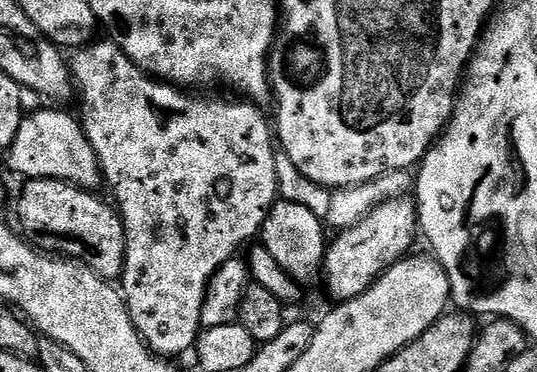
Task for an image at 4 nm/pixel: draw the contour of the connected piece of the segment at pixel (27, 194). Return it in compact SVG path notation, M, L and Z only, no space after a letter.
M37 177L24 185L27 186L19 193L18 228L40 250L80 261L104 279L115 279L122 274L123 221L110 204L107 206L101 198L95 197L99 195L92 190L81 189L67 181Z

